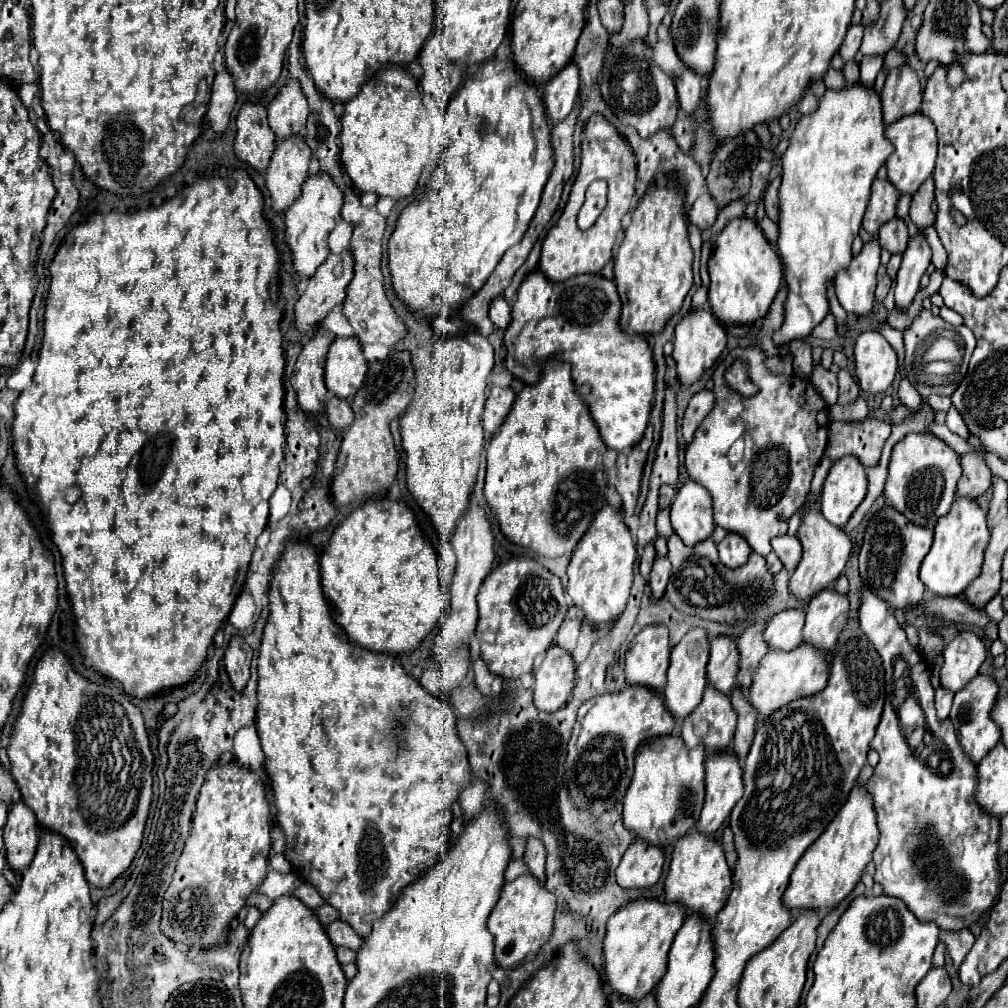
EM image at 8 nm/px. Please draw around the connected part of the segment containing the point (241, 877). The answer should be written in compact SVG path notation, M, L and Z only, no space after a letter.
M236 762L208 770L196 802L190 834L162 898L160 930L174 944L208 950L228 940L230 922L240 914L248 896L268 874L268 854L272 848L268 806L264 780L258 772L242 768Z

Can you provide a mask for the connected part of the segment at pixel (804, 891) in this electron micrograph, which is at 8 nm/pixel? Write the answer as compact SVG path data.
M854 786L848 802L840 808L840 814L828 824L828 830L804 852L804 858L796 864L790 884L784 892L784 906L790 910L826 910L836 908L856 886L866 864L872 860L872 852L878 846L876 814L872 814L872 798L864 786Z

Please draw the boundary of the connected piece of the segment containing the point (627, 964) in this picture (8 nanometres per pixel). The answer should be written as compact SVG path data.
M640 898L618 910L606 926L606 938L602 944L604 954L604 974L608 986L622 998L644 998L650 994L660 978L666 974L668 950L676 932L684 924L684 910L668 902Z

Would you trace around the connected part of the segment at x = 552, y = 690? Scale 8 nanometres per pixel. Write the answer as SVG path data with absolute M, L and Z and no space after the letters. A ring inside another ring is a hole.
M550 646L536 672L534 704L544 712L560 710L576 684L576 664L572 654L560 646Z

